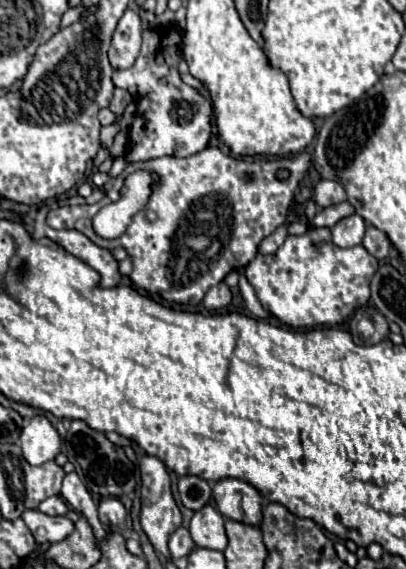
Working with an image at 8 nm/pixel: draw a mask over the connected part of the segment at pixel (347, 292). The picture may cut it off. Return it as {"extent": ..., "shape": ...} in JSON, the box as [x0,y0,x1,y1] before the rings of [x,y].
{"extent":[245,227,377,329],"shape":[[[309,227],[303,235],[287,235],[285,243],[275,253],[257,255],[245,267],[245,277],[255,287],[257,297],[267,313],[293,329],[313,329],[339,325],[347,321],[357,307],[365,307],[369,303],[369,281],[375,271],[377,259],[363,245],[341,249],[331,241],[331,231],[327,227]]]}

